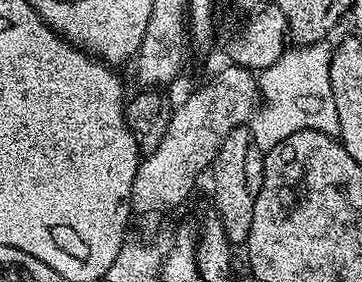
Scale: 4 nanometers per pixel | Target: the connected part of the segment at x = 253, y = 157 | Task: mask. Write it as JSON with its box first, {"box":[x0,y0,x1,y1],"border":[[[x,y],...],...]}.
{"box":[210,127,264,247],"border":[[[241,127],[226,135],[210,166],[211,173],[211,208],[222,219],[229,243],[233,247],[243,246],[250,235],[250,223],[254,223],[254,203],[264,178],[264,153],[254,143],[251,128]]]}

